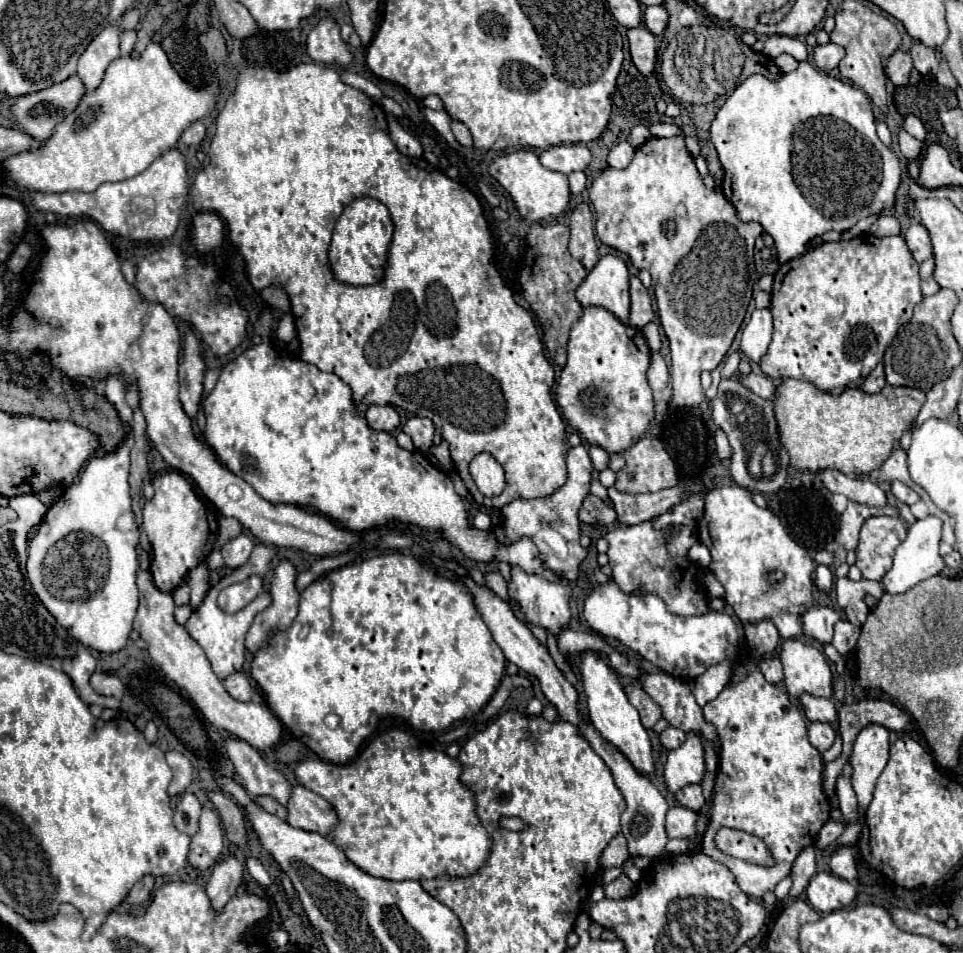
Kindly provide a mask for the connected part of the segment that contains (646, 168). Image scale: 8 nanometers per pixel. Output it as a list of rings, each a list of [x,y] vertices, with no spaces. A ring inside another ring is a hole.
[[[652,137],[648,139],[634,155],[630,167],[626,167],[624,171],[614,171],[612,167],[606,167],[598,179],[594,179],[592,187],[590,187],[590,201],[596,209],[596,233],[598,233],[598,239],[606,245],[606,247],[614,247],[616,251],[624,253],[630,263],[636,267],[636,269],[648,269],[650,275],[652,275],[652,281],[654,281],[654,293],[656,293],[656,303],[658,303],[658,315],[660,315],[660,321],[662,321],[662,327],[666,331],[666,337],[670,341],[670,359],[672,359],[672,387],[674,387],[674,397],[672,397],[672,403],[670,407],[672,409],[694,409],[698,407],[698,403],[702,401],[704,397],[704,389],[700,385],[700,373],[702,371],[712,371],[718,367],[718,363],[724,359],[726,351],[730,349],[742,321],[744,321],[744,315],[746,315],[746,307],[752,299],[752,285],[756,281],[756,271],[754,271],[754,250],[755,241],[762,235],[763,228],[758,223],[742,223],[738,217],[736,217],[736,209],[732,207],[732,203],[724,197],[722,192],[711,190],[702,183],[702,177],[694,165],[694,159],[692,155],[688,153],[686,145],[684,145],[684,137],[670,137],[670,139],[658,139],[658,137]]]

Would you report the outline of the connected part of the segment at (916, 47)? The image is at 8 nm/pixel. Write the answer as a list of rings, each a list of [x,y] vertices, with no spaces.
[[[914,43],[910,49],[914,67],[922,73],[922,75],[934,75],[938,71],[938,57],[932,49],[924,47],[922,43]]]

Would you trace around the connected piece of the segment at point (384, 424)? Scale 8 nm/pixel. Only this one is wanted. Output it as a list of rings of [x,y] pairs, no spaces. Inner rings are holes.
[[[370,405],[366,411],[366,421],[376,431],[392,433],[400,425],[400,415],[392,405]]]

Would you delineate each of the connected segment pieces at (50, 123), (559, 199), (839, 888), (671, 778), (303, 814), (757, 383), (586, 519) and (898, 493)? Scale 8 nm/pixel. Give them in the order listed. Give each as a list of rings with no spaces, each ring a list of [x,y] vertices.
[[[72,75],[72,77],[68,77],[66,81],[62,81],[62,83],[58,83],[58,85],[52,85],[52,87],[48,87],[48,89],[40,91],[40,93],[30,93],[30,95],[18,97],[18,101],[10,107],[10,111],[12,111],[12,117],[16,119],[16,125],[18,125],[24,133],[32,135],[32,137],[38,139],[38,141],[46,141],[48,137],[54,135],[56,125],[60,125],[60,123],[64,121],[66,113],[72,113],[72,111],[78,107],[78,103],[82,101],[84,95],[86,95],[84,83],[80,81],[78,75]]]
[[[520,149],[520,151],[512,151],[508,155],[496,157],[490,163],[490,175],[510,193],[520,219],[530,221],[530,223],[540,223],[546,217],[552,215],[560,215],[566,211],[570,195],[568,195],[568,177],[564,173],[546,169],[538,157],[528,151],[528,149]]]
[[[818,873],[812,877],[810,885],[806,887],[806,897],[810,905],[820,913],[832,913],[836,909],[844,909],[852,905],[856,899],[856,889],[848,881],[842,881],[830,873]]]
[[[688,733],[686,741],[668,753],[664,765],[664,781],[670,793],[676,793],[684,785],[700,783],[704,777],[704,749],[696,733]]]
[[[292,785],[286,809],[288,809],[286,821],[292,827],[316,831],[324,837],[330,835],[332,825],[336,823],[336,813],[332,805],[302,785]]]
[[[756,373],[740,375],[740,383],[746,385],[748,389],[752,389],[758,397],[762,397],[766,401],[774,401],[776,399],[776,385],[766,375],[756,375]]]
[[[588,495],[584,499],[584,503],[580,507],[580,513],[578,513],[578,519],[580,519],[580,523],[594,523],[594,521],[598,521],[604,527],[612,527],[618,521],[616,511],[612,507],[604,505],[604,501],[594,497],[594,495]]]
[[[892,481],[892,483],[890,483],[890,491],[892,491],[892,495],[894,495],[900,503],[906,503],[906,505],[912,505],[912,503],[916,503],[916,501],[920,499],[910,487],[906,487],[906,485],[900,483],[900,481]]]

